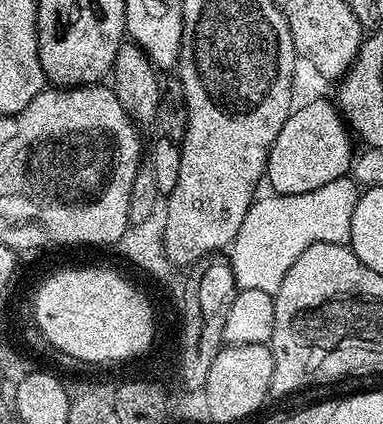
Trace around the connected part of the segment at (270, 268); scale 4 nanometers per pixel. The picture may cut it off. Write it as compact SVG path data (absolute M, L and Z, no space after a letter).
M346 175L305 194L296 196L266 195L260 195L255 203L249 206L249 210L245 214L245 222L241 222L241 230L237 230L235 240L229 246L229 261L236 289L265 290L274 294L281 286L281 282L285 282L285 274L289 274L289 266L293 266L293 262L297 262L297 258L301 258L301 254L305 254L305 250L309 250L309 246L341 244L350 241L357 184L350 175Z

